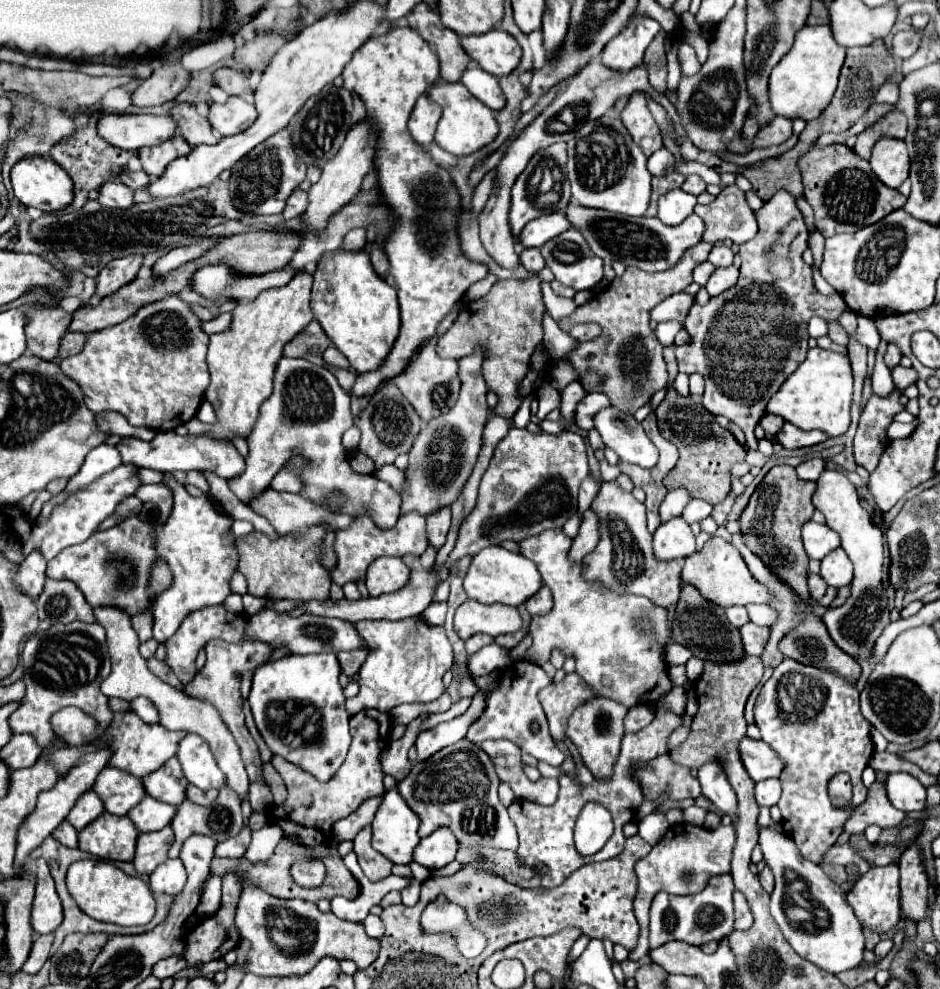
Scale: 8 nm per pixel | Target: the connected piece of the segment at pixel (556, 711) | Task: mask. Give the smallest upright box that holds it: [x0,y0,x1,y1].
[538,674,596,740]

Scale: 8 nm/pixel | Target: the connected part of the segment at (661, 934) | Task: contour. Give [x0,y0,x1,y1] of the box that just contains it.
[650,876,734,948]

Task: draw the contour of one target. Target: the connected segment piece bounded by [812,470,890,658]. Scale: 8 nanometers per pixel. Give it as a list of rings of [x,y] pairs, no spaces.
[[[824,470],[816,482],[814,492],[814,506],[826,516],[826,524],[836,530],[842,538],[842,548],[850,556],[854,564],[854,580],[852,580],[852,594],[840,608],[830,608],[822,620],[836,642],[838,648],[842,648],[850,656],[870,656],[870,648],[874,644],[874,638],[880,636],[882,628],[890,622],[888,614],[888,596],[882,586],[882,560],[884,560],[884,548],[882,548],[882,532],[880,528],[870,520],[866,510],[860,506],[856,488],[848,478],[836,470]]]

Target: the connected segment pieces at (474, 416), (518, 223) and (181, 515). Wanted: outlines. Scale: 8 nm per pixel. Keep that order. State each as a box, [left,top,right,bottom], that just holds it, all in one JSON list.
[[402,352,490,516],[510,142,570,236],[46,474,236,642]]

